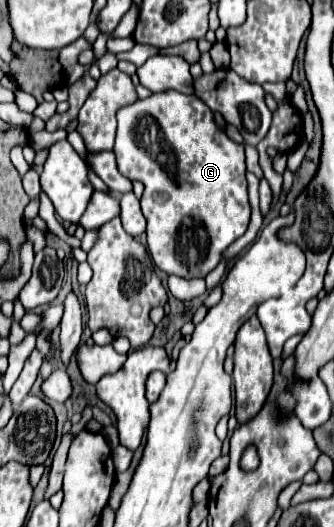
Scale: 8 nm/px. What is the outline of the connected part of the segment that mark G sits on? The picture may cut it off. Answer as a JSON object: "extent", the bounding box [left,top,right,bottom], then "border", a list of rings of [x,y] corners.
{"extent":[114,91,250,279],"border":[[[178,91],[154,93],[118,111],[114,155],[118,169],[132,181],[144,183],[142,213],[148,221],[148,251],[160,271],[182,279],[204,279],[222,259],[222,253],[246,233],[250,203],[246,191],[244,145],[232,141],[214,123],[214,115],[196,95]]]}

